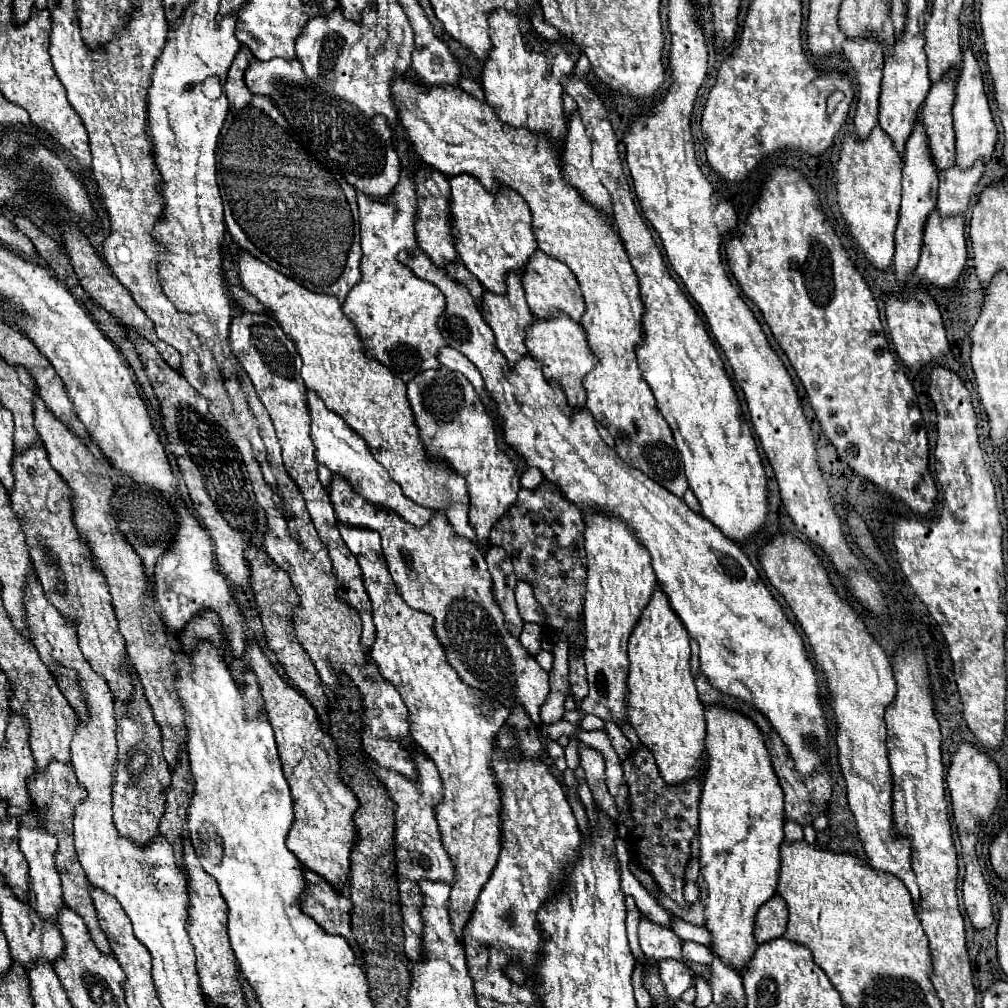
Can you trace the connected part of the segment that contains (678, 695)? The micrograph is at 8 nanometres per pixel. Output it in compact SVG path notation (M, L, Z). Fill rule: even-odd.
M657 586L629 638L627 716L647 748L651 748L665 782L693 776L705 750L705 706L697 698L689 670L689 634L673 612L667 594Z

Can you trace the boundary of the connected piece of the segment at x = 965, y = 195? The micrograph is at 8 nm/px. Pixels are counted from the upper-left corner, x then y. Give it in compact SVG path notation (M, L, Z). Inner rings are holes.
M975 164L969 172L961 172L961 168L953 166L939 174L937 210L943 218L965 214L983 176L983 168L985 164Z

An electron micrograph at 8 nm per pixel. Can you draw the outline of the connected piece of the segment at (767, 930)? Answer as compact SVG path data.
M773 896L757 910L753 936L761 944L783 936L785 928L787 928L787 904L781 896Z

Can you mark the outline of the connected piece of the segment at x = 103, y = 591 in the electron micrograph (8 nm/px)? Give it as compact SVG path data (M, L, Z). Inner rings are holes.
M35 444L31 450L23 454L15 454L13 474L15 488L11 492L11 508L23 522L35 572L45 588L45 594L49 596L49 602L63 614L63 618L75 624L79 648L85 660L99 676L103 676L109 682L113 698L121 702L131 700L133 678L129 676L131 672L125 670L125 640L119 634L105 580L101 580L101 572L93 568L93 562L89 560L89 548L81 544L81 538L73 524L71 488L53 470L53 466L47 460L47 452L41 444ZM59 584L65 586L63 592L57 590Z

